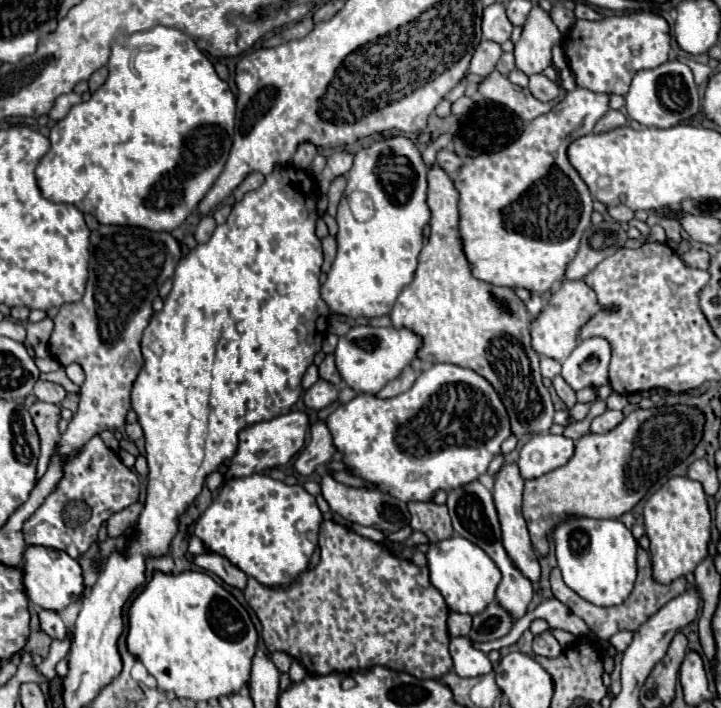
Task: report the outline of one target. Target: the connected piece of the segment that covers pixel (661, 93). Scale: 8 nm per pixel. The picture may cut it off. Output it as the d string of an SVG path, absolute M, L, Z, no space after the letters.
M668 60L662 66L656 66L650 70L638 70L624 98L626 98L628 116L642 126L670 128L692 118L700 110L700 98L692 78L692 70L680 60Z

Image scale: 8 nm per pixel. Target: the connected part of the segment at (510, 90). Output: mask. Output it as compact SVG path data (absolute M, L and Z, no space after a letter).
M498 70L490 72L480 84L478 84L478 92L488 98L494 100L498 104L504 104L506 108L514 110L522 120L530 122L540 114L546 114L552 106L558 104L558 100L550 100L550 102L540 102L536 100L528 88L516 86L508 80L508 76L500 74Z

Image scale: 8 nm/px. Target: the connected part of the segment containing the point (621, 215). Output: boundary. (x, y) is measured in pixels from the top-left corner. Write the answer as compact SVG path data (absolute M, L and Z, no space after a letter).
M608 206L606 212L616 220L616 222L630 222L634 218L634 212L626 206Z

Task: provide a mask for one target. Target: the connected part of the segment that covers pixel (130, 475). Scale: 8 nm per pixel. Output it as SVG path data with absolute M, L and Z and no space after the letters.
M100 436L88 440L80 456L72 458L64 468L64 478L44 504L24 522L22 532L28 544L62 550L72 558L84 554L96 540L102 522L112 514L134 504L140 494L140 482L134 470L126 468Z

